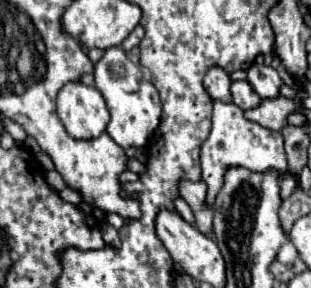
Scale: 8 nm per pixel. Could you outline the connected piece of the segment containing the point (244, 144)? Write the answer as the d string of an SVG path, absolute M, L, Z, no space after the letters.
M215 101L213 105L213 125L211 133L203 143L201 149L201 169L203 169L203 181L207 183L207 203L215 203L215 195L223 187L223 175L231 165L241 165L251 171L267 171L277 169L281 173L287 171L287 159L283 151L283 137L277 131L269 131L253 121L249 121L243 115L243 109L239 109L235 103L221 103Z

